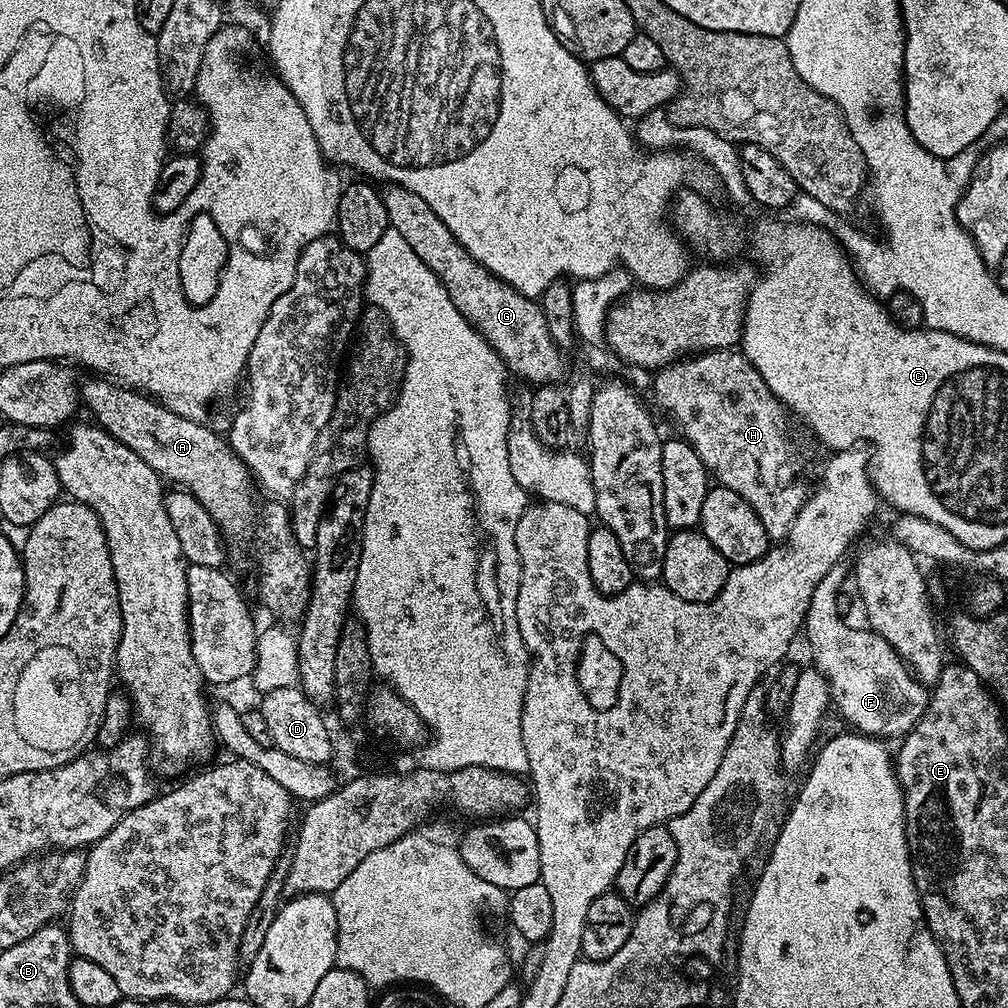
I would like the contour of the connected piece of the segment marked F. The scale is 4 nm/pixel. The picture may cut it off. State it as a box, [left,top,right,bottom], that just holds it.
[803,562,930,738]

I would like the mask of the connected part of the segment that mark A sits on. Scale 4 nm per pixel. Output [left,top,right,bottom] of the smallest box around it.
[78,374,310,612]

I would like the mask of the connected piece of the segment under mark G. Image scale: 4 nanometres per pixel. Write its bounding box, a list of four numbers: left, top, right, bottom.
[379,182,565,386]

